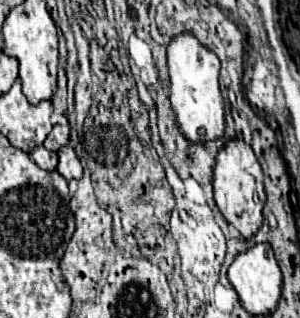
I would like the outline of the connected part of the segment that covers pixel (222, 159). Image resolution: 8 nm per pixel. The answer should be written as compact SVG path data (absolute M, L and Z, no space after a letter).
M235 138L223 144L223 148L215 156L213 166L213 190L215 202L229 224L233 224L243 238L251 238L263 220L263 204L265 204L265 190L263 190L263 172L253 154L253 148L243 140Z

